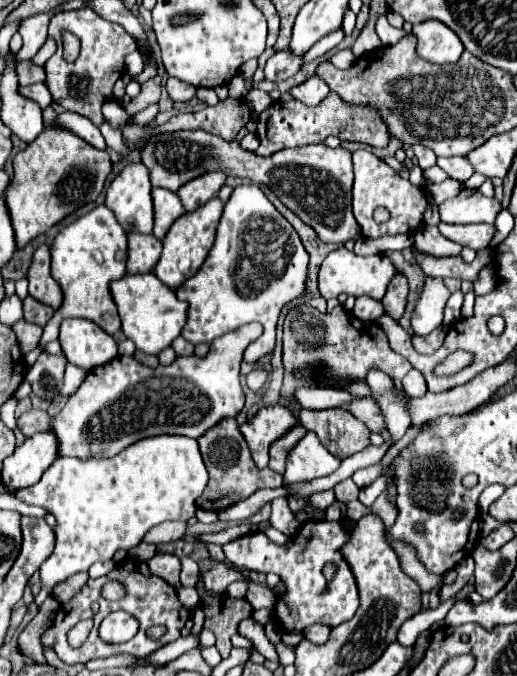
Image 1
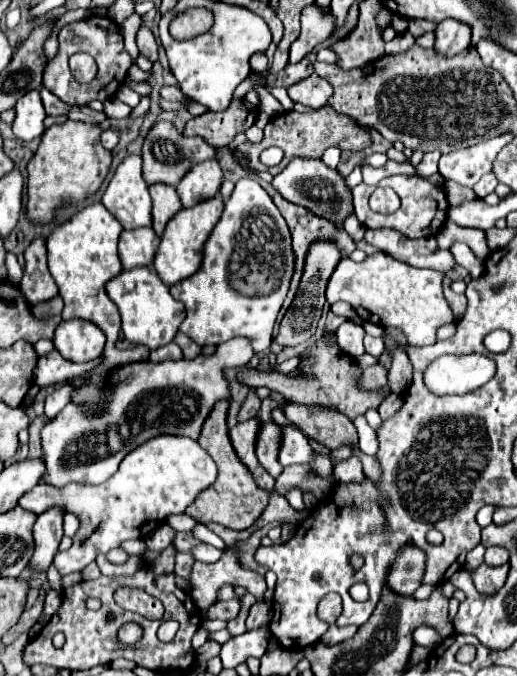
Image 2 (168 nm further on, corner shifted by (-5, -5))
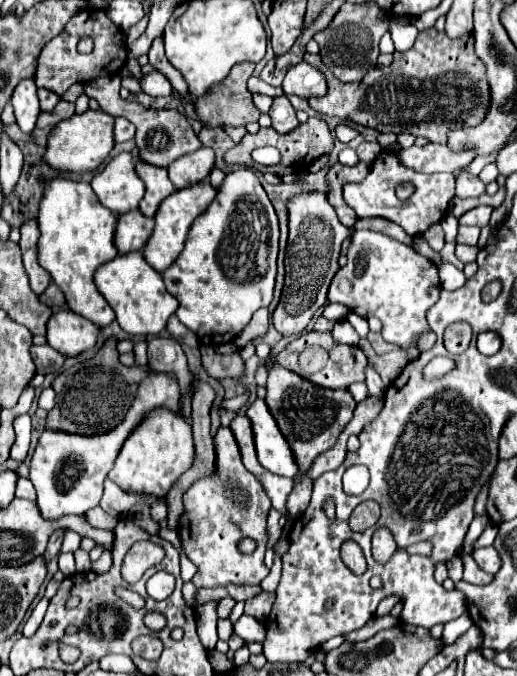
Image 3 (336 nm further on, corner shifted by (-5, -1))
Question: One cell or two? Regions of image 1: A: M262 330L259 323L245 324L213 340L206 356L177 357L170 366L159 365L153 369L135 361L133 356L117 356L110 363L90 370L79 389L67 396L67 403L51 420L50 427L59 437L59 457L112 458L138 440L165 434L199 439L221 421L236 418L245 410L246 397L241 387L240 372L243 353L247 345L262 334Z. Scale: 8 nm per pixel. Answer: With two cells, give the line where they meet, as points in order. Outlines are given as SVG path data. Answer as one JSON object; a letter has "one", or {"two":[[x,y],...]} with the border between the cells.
{"A":"one"}

